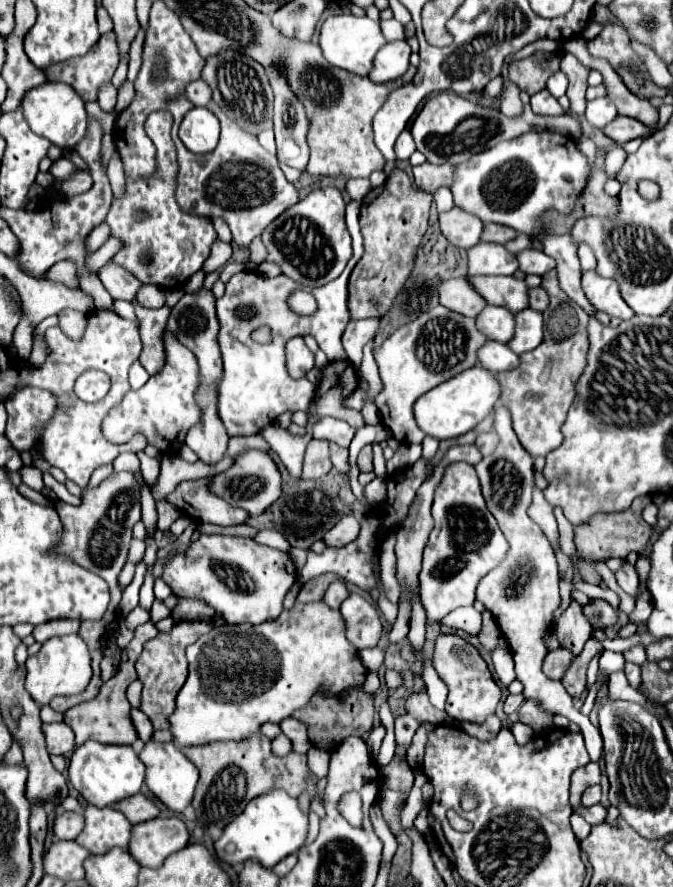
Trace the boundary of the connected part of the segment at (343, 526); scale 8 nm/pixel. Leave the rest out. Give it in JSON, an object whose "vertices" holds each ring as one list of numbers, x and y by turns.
{"vertices":[[347,515,333,529,329,529,327,535,323,535,323,543,327,547,343,547,343,545,357,539,359,529,361,529,359,519,353,517,353,515]]}

